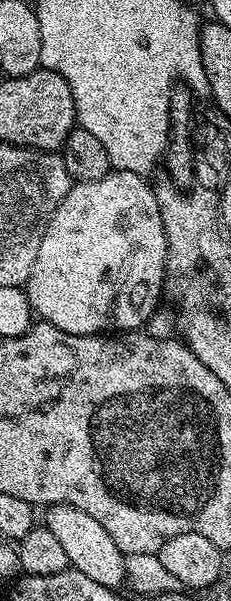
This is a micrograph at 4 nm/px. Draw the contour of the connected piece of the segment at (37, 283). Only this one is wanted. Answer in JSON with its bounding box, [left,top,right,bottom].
[23,169,167,335]

